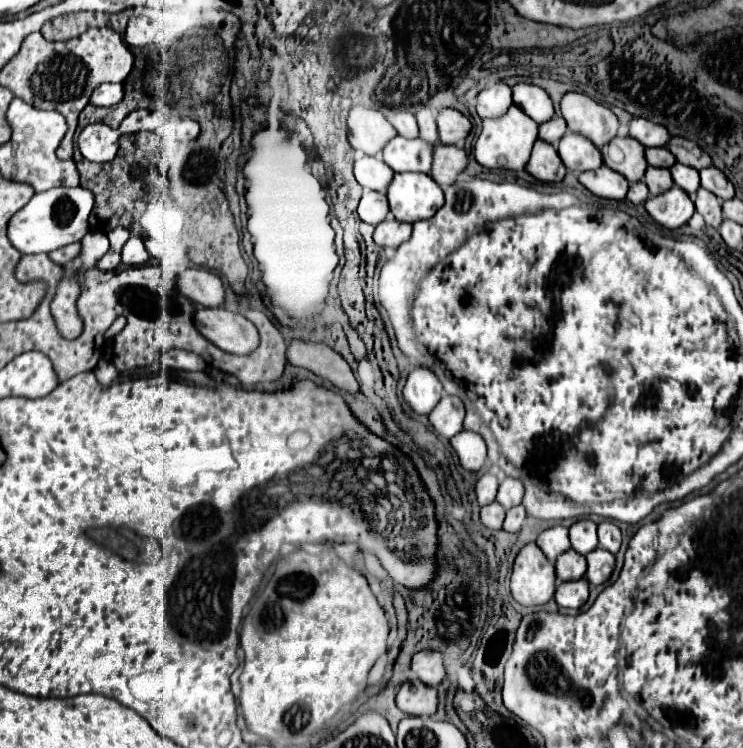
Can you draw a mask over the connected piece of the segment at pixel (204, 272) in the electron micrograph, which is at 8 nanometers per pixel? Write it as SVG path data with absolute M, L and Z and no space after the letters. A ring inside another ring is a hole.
M188 269L184 271L176 287L182 295L192 299L194 303L202 307L224 307L226 295L224 295L224 285L218 275L214 275L208 269Z

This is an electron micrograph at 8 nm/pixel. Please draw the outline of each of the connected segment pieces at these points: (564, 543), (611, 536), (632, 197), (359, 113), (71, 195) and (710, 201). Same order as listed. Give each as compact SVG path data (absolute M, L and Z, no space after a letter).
M550 527L546 531L542 531L536 539L536 545L544 551L544 555L550 561L556 561L556 557L564 551L570 549L570 541L568 541L568 529L566 527Z
M600 523L598 525L598 541L600 541L600 547L610 551L610 553L618 553L620 549L620 543L622 543L622 537L620 537L620 529L614 525L614 523Z
M638 181L638 183L632 183L632 185L630 185L630 191L628 191L628 197L626 197L626 199L638 205L638 203L644 203L648 197L650 197L650 191L648 191L646 183Z
M354 105L348 115L348 141L356 151L378 155L382 147L396 135L388 119L370 107Z
M56 187L34 197L8 221L8 241L22 255L50 253L62 245L80 241L88 233L88 217L94 205L92 191L84 187Z
M704 187L698 189L698 195L696 195L696 211L702 213L706 225L718 229L720 223L722 223L722 209L720 209L722 201L714 195L714 193L708 193Z

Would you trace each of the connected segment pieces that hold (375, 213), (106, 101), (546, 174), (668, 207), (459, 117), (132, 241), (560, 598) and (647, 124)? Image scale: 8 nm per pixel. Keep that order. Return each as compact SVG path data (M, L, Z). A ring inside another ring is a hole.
M364 191L360 205L358 205L358 215L362 221L370 223L370 225L378 225L380 221L386 219L388 215L388 199L384 193L376 193L376 191Z
M102 83L94 89L90 103L96 107L112 107L124 99L122 83Z
M540 139L532 147L532 155L530 161L526 163L526 171L538 181L546 181L546 183L558 183L566 175L566 167L558 157L556 149Z
M674 185L672 189L668 189L656 197L650 197L644 205L646 205L646 211L650 213L650 217L656 223L664 225L666 229L682 227L694 213L692 199L678 185Z
M442 109L436 117L436 123L438 123L440 141L448 145L462 143L472 129L470 121L456 109Z
M132 235L122 247L122 263L128 267L138 267L138 265L146 265L148 259L150 259L150 253L146 251L142 239Z
M578 579L578 581L560 583L558 589L556 589L556 597L554 599L556 599L558 607L580 609L588 599L588 581L586 579Z
M632 117L628 131L630 131L630 137L640 141L644 147L664 147L670 139L670 133L662 125L642 117Z

